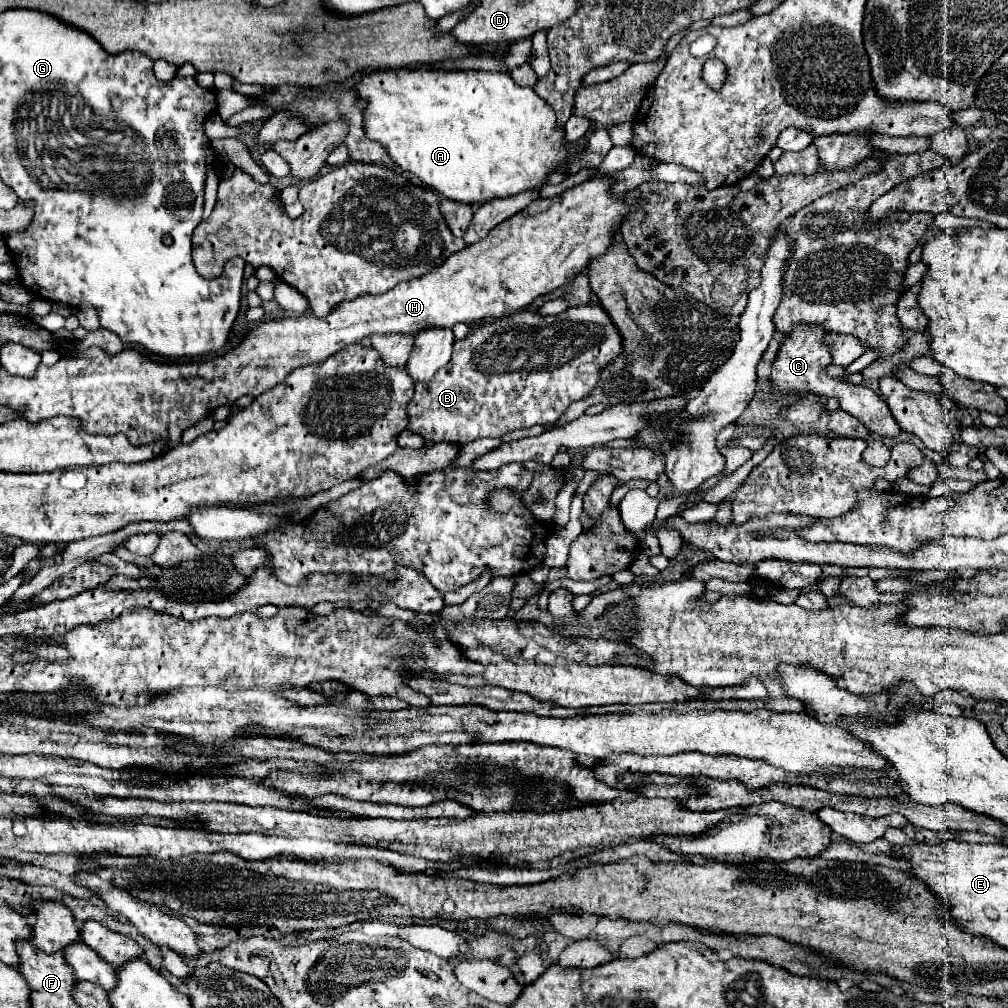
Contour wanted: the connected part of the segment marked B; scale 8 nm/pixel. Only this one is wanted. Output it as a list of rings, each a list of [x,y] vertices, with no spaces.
[[[597,301],[553,317],[543,317],[537,311],[519,311],[489,321],[483,327],[475,327],[467,339],[455,341],[449,365],[439,369],[429,385],[415,385],[415,395],[409,403],[409,429],[423,435],[425,441],[463,445],[479,437],[503,437],[515,429],[549,425],[557,421],[573,401],[593,391],[601,369],[621,351],[621,337]]]

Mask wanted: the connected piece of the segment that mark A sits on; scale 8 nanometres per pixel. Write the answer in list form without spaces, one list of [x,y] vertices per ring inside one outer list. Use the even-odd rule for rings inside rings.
[[[383,69],[381,73],[369,73],[369,71],[363,71],[361,73],[361,79],[359,83],[355,85],[357,87],[357,95],[367,101],[367,107],[363,109],[363,129],[365,129],[365,135],[371,139],[371,141],[377,141],[381,143],[389,157],[403,169],[403,171],[409,171],[413,175],[417,175],[425,185],[437,189],[443,197],[447,199],[453,199],[453,201],[459,201],[459,203],[485,203],[489,199],[495,199],[495,197],[509,197],[509,195],[517,195],[521,191],[527,191],[527,189],[537,189],[541,185],[545,185],[545,179],[547,179],[547,173],[555,171],[561,163],[563,163],[563,157],[567,157],[567,145],[565,145],[565,139],[563,139],[563,129],[557,127],[557,121],[555,121],[555,111],[531,89],[531,87],[521,87],[517,85],[511,75],[507,73],[493,73],[493,71],[443,71],[443,69]]]

